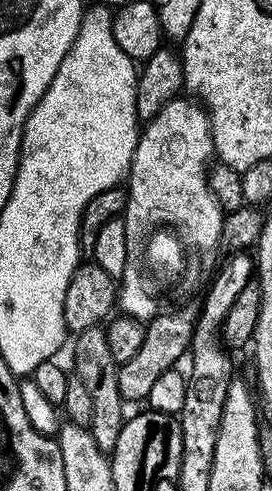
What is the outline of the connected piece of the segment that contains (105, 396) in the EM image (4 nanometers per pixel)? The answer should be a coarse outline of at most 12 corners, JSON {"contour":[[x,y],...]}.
{"contour":[[105,326],[73,346],[75,376],[95,411],[87,429],[112,452],[127,417]]}

